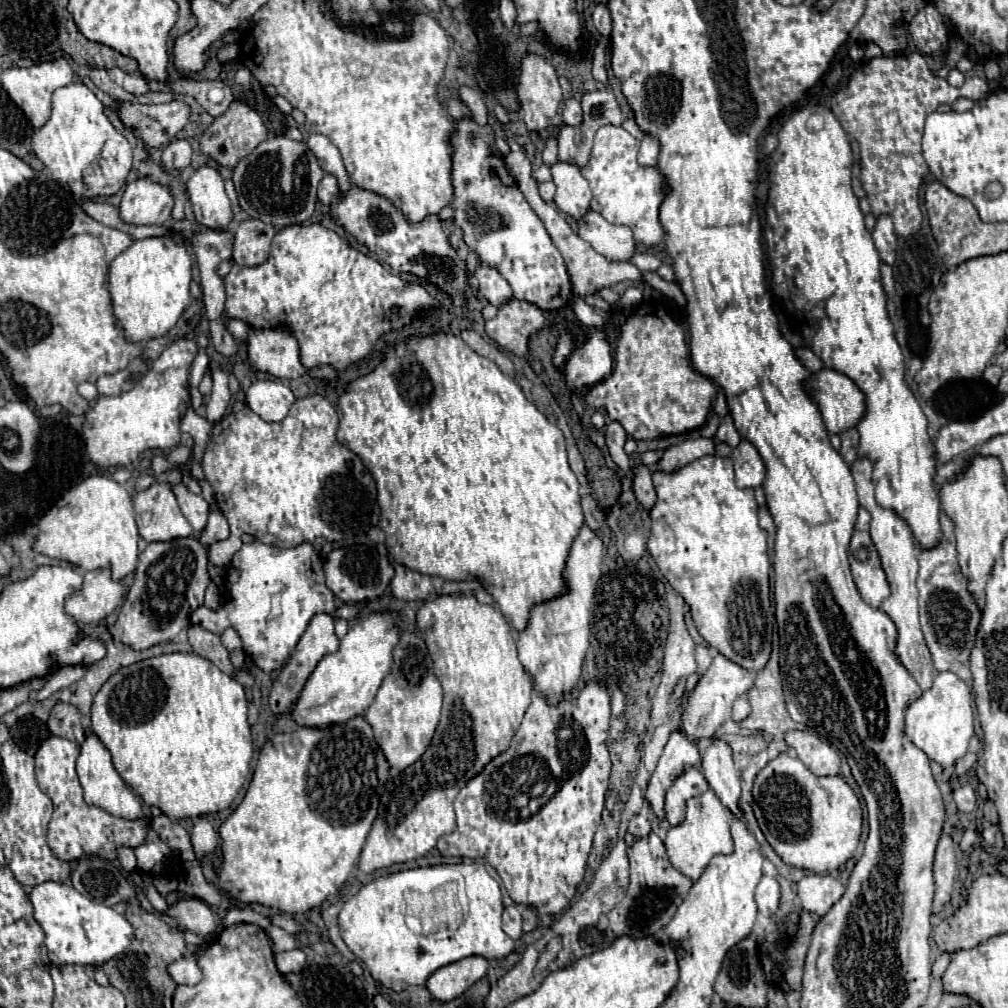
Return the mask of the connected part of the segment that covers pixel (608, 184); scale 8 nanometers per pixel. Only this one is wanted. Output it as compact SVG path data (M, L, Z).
M602 126L596 132L594 148L588 164L582 168L582 176L592 190L590 208L604 216L610 224L624 224L632 230L634 240L644 246L656 246L664 230L658 220L658 206L664 198L664 182L658 168L644 168L636 162L640 142L630 136L622 126Z

